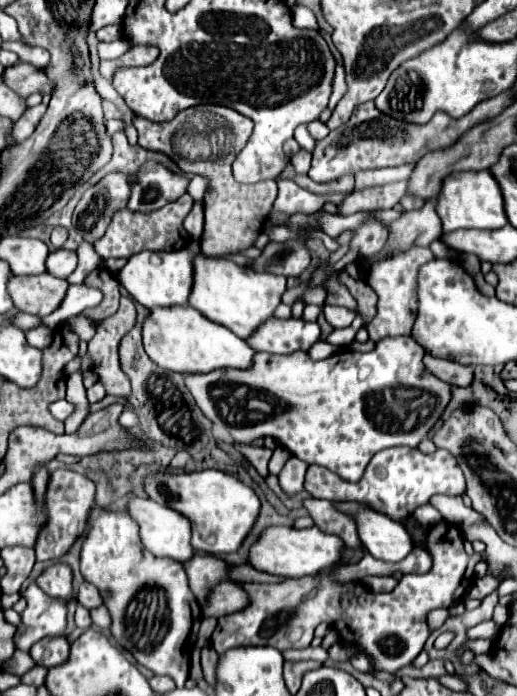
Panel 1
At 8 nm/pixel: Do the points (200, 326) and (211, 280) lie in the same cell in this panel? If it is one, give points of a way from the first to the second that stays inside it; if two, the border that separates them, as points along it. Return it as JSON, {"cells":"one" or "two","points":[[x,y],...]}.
{"cells":"two","points":[[188,305],[198,310],[211,322],[221,324],[221,326],[232,330],[233,334],[236,334],[239,338],[245,339]]}

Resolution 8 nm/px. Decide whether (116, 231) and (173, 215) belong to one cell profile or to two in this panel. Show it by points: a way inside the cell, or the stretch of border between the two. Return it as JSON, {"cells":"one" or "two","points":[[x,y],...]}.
{"cells":"one","points":[[147,229]]}

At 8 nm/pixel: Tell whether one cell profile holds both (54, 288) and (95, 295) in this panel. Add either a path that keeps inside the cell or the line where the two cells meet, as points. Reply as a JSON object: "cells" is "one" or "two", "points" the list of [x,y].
{"cells":"two","points":[[42,319],[58,309],[70,285]]}

